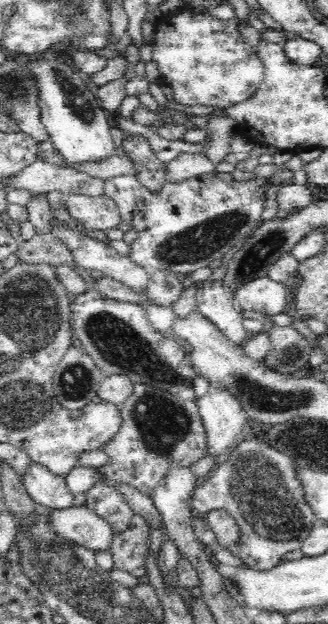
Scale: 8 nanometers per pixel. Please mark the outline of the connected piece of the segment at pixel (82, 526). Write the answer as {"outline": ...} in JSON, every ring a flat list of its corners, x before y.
{"outline":[[86,506,55,510,50,523,58,535,96,552,109,552,114,531,108,521,94,514]]}

